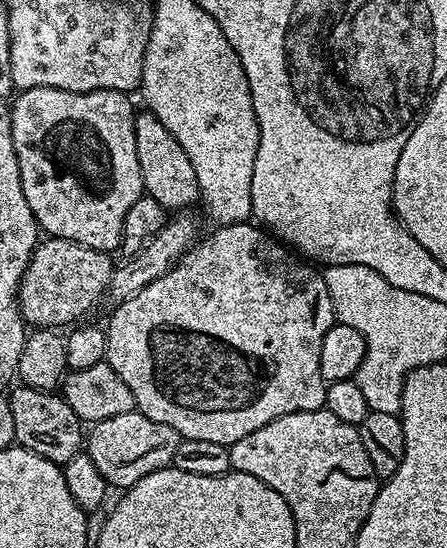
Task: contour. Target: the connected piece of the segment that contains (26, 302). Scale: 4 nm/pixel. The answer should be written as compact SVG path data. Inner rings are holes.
M48 237L37 244L32 252L30 263L20 280L20 289L16 293L16 300L20 303L20 314L25 322L32 327L61 327L71 326L79 322L108 292L114 270L113 258L107 253L99 253L85 245L78 245L75 241L67 241L61 237Z

